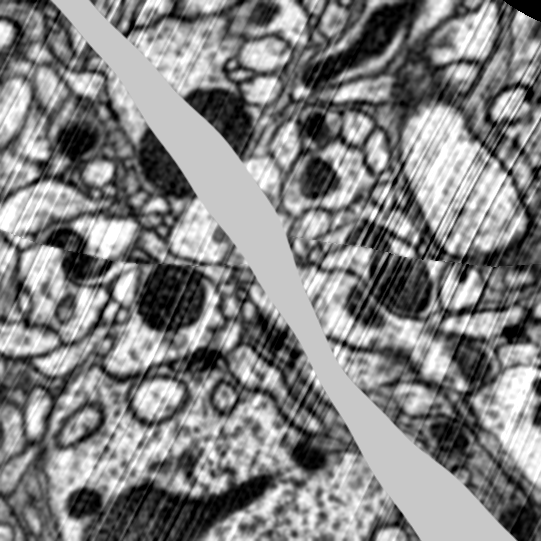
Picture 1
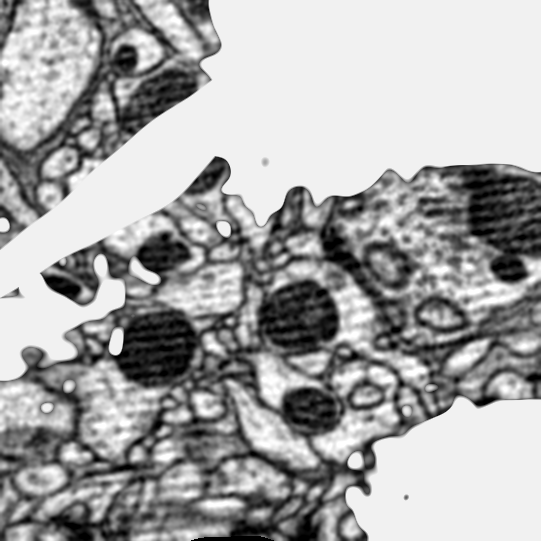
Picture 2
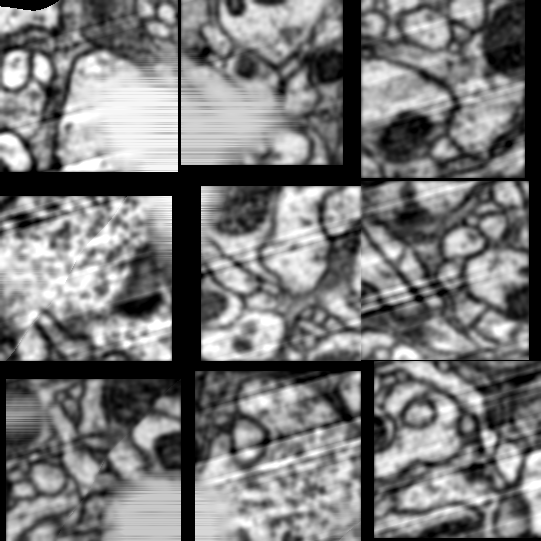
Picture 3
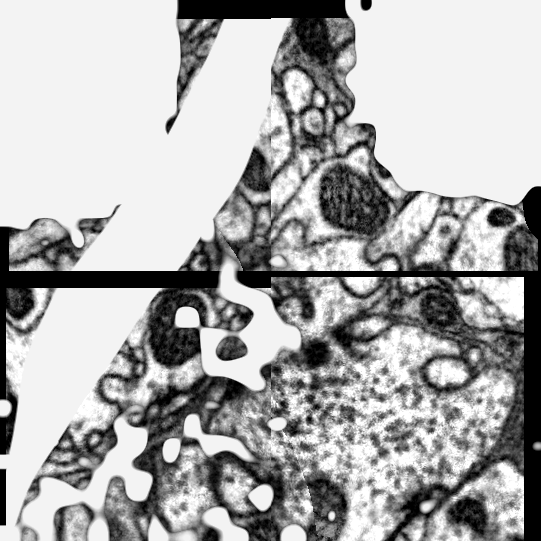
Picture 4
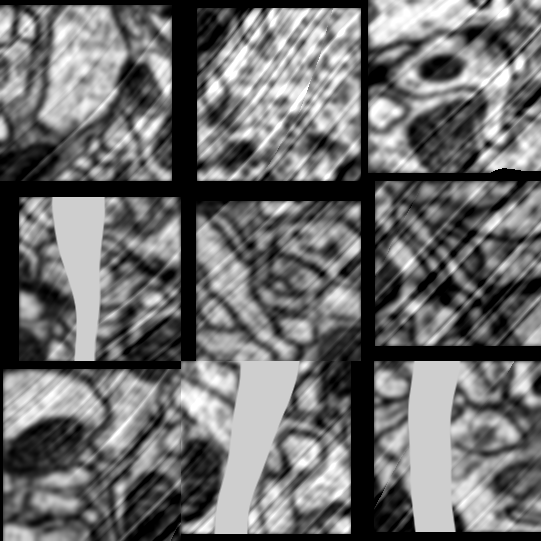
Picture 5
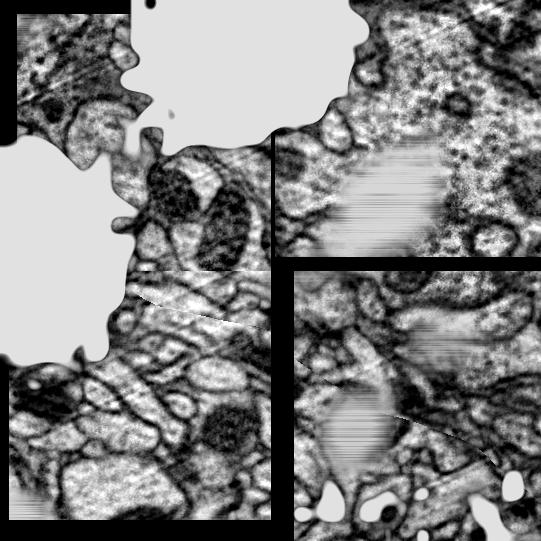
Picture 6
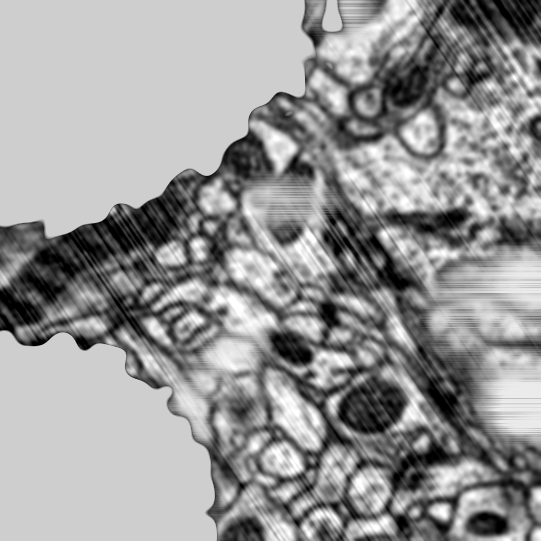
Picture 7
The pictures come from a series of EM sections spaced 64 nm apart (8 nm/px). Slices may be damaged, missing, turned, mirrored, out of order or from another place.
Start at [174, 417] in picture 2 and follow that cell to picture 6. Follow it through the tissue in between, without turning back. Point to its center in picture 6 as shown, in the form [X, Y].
[254, 497]

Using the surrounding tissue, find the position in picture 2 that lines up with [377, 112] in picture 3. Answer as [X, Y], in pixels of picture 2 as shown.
[10, 421]

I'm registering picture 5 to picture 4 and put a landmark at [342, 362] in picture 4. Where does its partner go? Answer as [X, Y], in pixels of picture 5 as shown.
[247, 125]

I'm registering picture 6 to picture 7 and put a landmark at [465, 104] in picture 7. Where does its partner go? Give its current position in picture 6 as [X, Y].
[374, 90]

